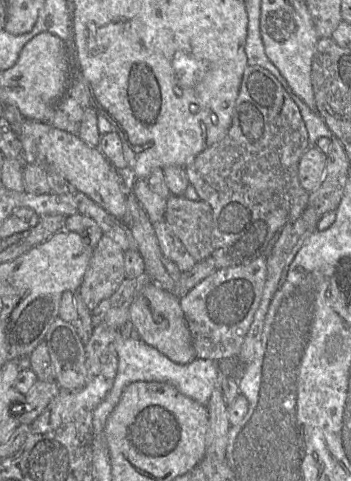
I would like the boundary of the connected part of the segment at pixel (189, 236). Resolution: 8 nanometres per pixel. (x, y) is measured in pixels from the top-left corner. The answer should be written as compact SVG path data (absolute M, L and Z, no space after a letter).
M171 195L164 220L197 262L210 257L212 208L207 202Z

